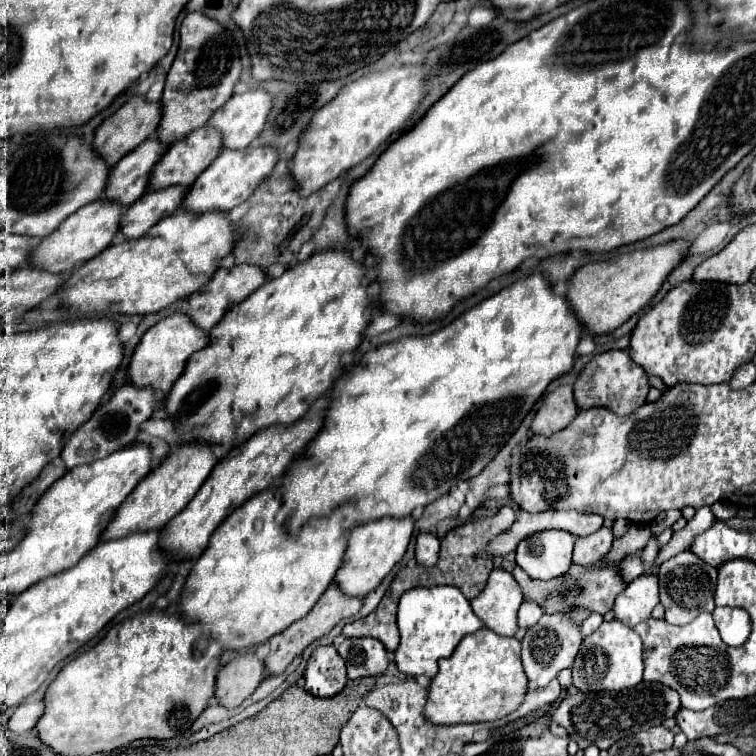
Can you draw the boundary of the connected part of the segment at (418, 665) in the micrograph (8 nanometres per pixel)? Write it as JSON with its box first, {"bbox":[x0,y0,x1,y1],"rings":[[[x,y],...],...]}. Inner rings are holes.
{"bbox":[395,586,483,678],"rings":[[[433,586],[433,588],[413,588],[405,592],[399,600],[397,626],[401,632],[401,644],[395,650],[397,668],[407,676],[429,676],[433,678],[439,668],[439,658],[449,658],[463,636],[483,628],[483,622],[473,614],[471,600],[455,586]]]}

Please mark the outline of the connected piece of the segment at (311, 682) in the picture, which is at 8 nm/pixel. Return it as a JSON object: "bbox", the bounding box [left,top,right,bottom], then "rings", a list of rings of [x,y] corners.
{"bbox":[305,646,345,698],"rings":[[[317,646],[305,668],[305,690],[319,698],[329,698],[345,688],[345,662],[335,646]]]}

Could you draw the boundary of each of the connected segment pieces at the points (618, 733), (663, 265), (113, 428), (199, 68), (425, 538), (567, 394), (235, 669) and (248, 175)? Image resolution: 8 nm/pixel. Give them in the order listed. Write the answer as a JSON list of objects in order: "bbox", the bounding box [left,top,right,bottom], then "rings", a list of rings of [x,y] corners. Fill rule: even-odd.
[{"bbox":[517,682,679,750],"rings":[[[639,682],[637,686],[621,692],[577,692],[575,696],[565,696],[563,702],[551,714],[541,716],[529,726],[529,730],[517,730],[517,736],[541,736],[549,728],[549,724],[555,722],[569,732],[569,738],[573,738],[579,748],[585,750],[587,746],[595,744],[597,748],[607,750],[613,742],[629,734],[637,734],[641,730],[649,730],[653,726],[663,724],[667,718],[673,718],[679,708],[679,694],[669,686],[661,686],[659,682]]]},{"bbox":[567,240,691,334],"rings":[[[669,240],[665,244],[633,250],[611,260],[585,264],[573,274],[567,290],[567,300],[587,330],[595,334],[613,332],[653,300],[667,276],[683,262],[689,248],[691,244],[687,240]]]},{"bbox":[61,384,157,470],"rings":[[[133,384],[121,386],[117,392],[113,392],[113,396],[105,404],[101,404],[91,414],[91,418],[85,424],[81,424],[69,436],[69,440],[61,452],[65,466],[71,470],[75,466],[91,464],[93,460],[105,458],[121,448],[127,448],[129,444],[135,442],[137,434],[141,432],[141,424],[151,418],[155,406],[157,406],[157,398],[155,398],[155,390],[151,386],[143,386],[143,388],[133,386]]]},{"bbox":[157,12,241,144],"rings":[[[189,12],[181,24],[181,46],[177,58],[167,74],[161,106],[163,118],[157,128],[159,140],[171,144],[185,138],[191,130],[207,124],[207,120],[231,96],[237,80],[241,78],[241,56],[233,34],[217,20],[203,12]]]},{"bbox":[415,534,439,566],"rings":[[[419,534],[415,546],[415,558],[421,566],[435,566],[439,556],[439,538],[435,534]]]},{"bbox":[531,386,579,436],"rings":[[[557,386],[551,394],[545,396],[543,406],[537,410],[531,430],[535,434],[551,436],[557,430],[569,426],[573,418],[579,414],[579,408],[573,398],[573,388],[571,386]]]},{"bbox":[217,652,265,708],"rings":[[[243,652],[217,674],[217,700],[225,708],[237,708],[265,678],[265,662],[255,652]]]},{"bbox":[183,146,279,212],"rings":[[[249,146],[245,150],[221,150],[221,154],[213,160],[213,164],[195,180],[189,188],[183,208],[193,212],[209,212],[209,210],[231,210],[233,206],[245,202],[259,184],[273,172],[279,160],[279,150],[273,146]]]}]

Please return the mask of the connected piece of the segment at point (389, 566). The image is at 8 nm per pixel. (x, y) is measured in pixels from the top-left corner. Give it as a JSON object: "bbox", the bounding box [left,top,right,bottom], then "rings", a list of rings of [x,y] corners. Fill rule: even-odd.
{"bbox":[335,516,415,596],"rings":[[[413,516],[381,518],[381,520],[371,520],[355,526],[349,534],[349,546],[343,556],[343,564],[335,576],[335,582],[341,582],[339,584],[341,590],[349,596],[365,596],[371,590],[375,590],[381,584],[381,580],[393,570],[393,566],[403,558],[409,546],[413,528],[415,528]]]}

